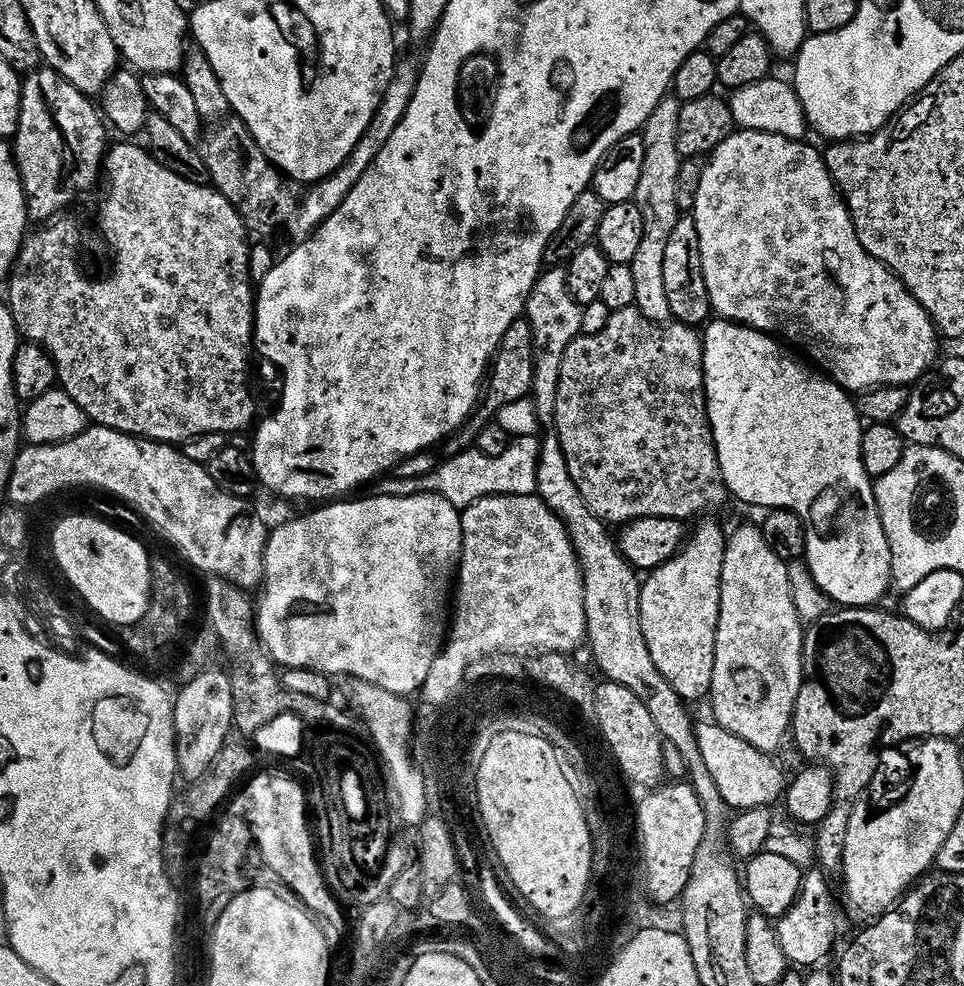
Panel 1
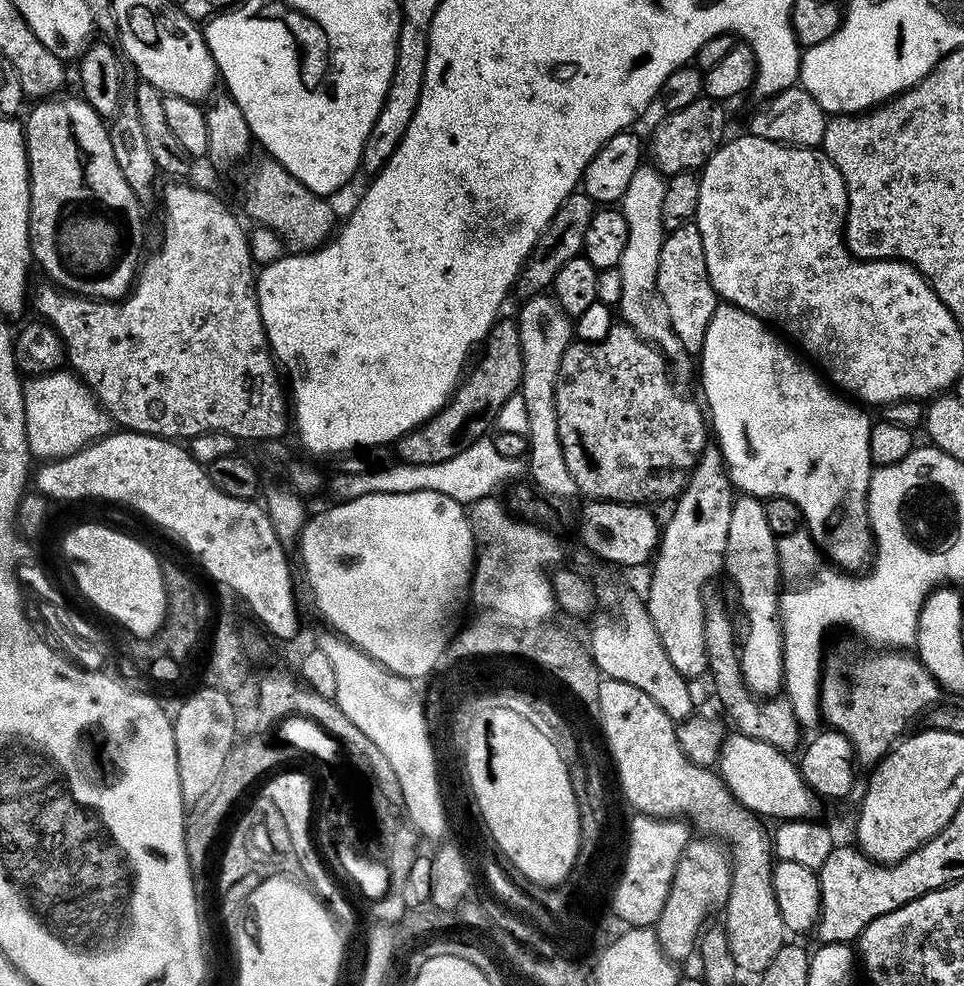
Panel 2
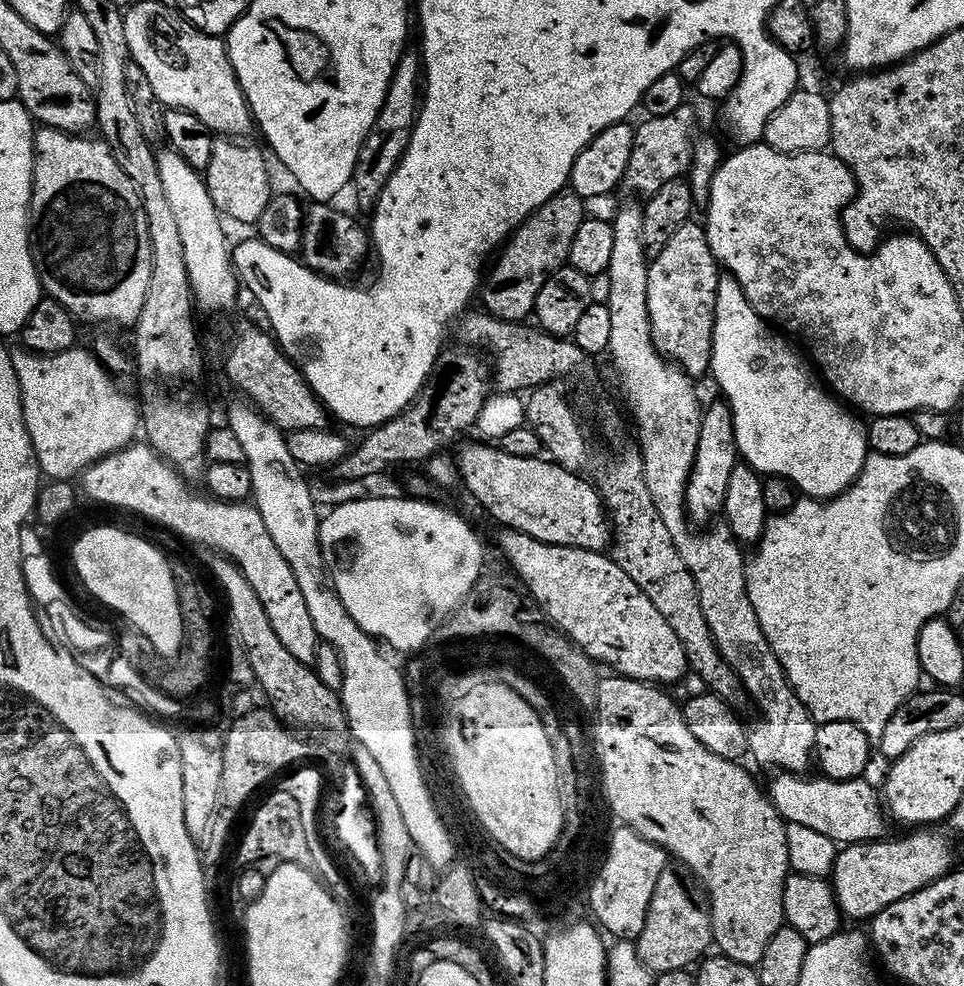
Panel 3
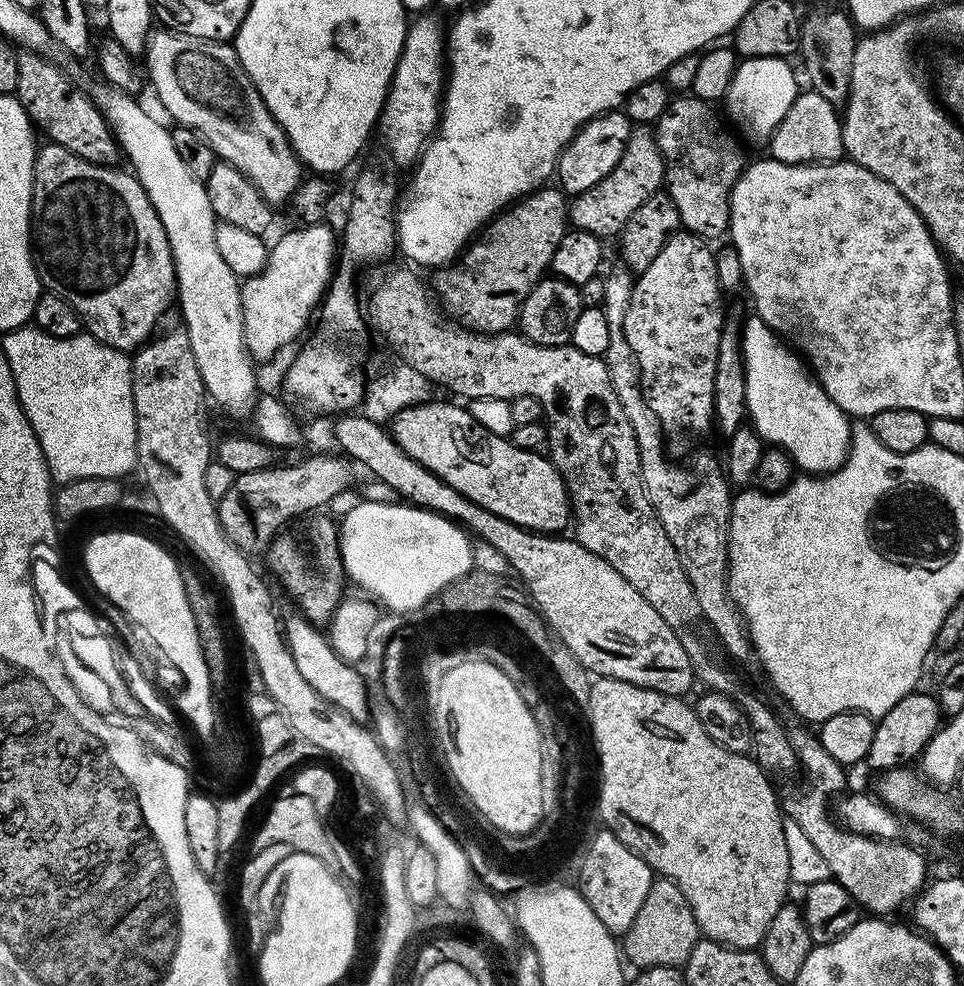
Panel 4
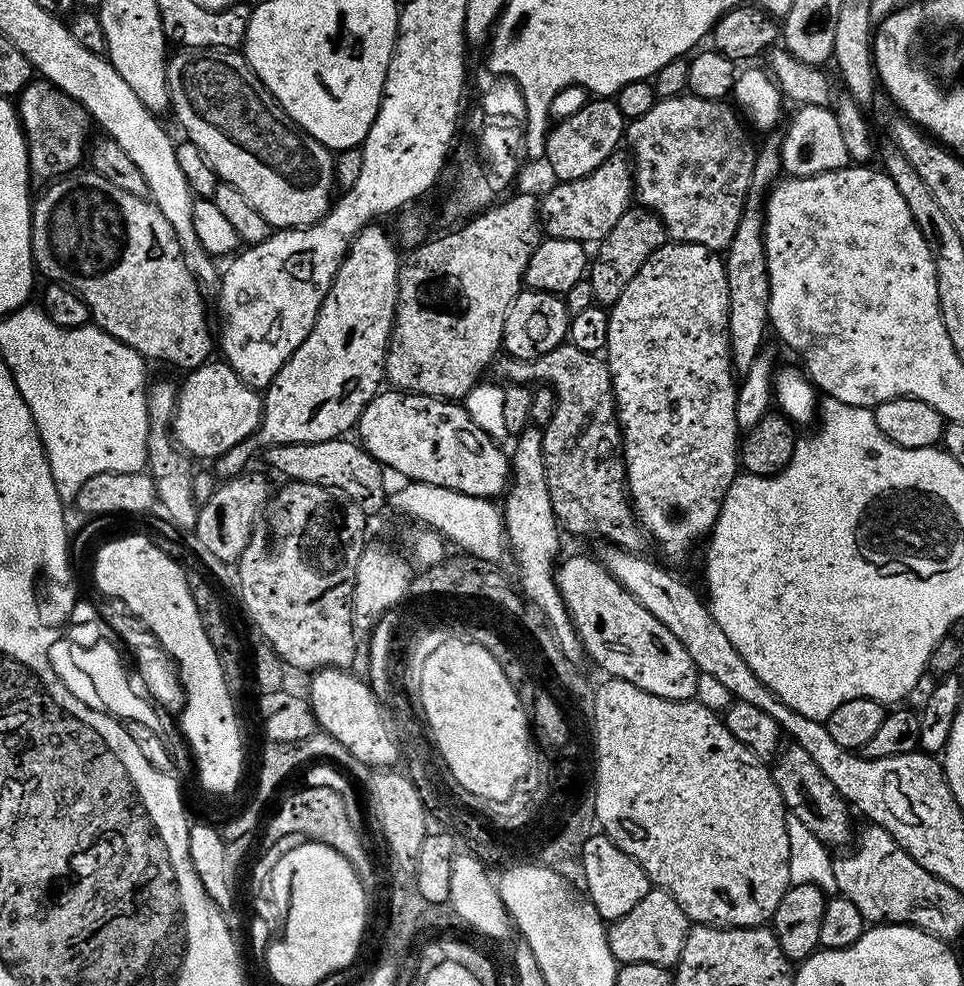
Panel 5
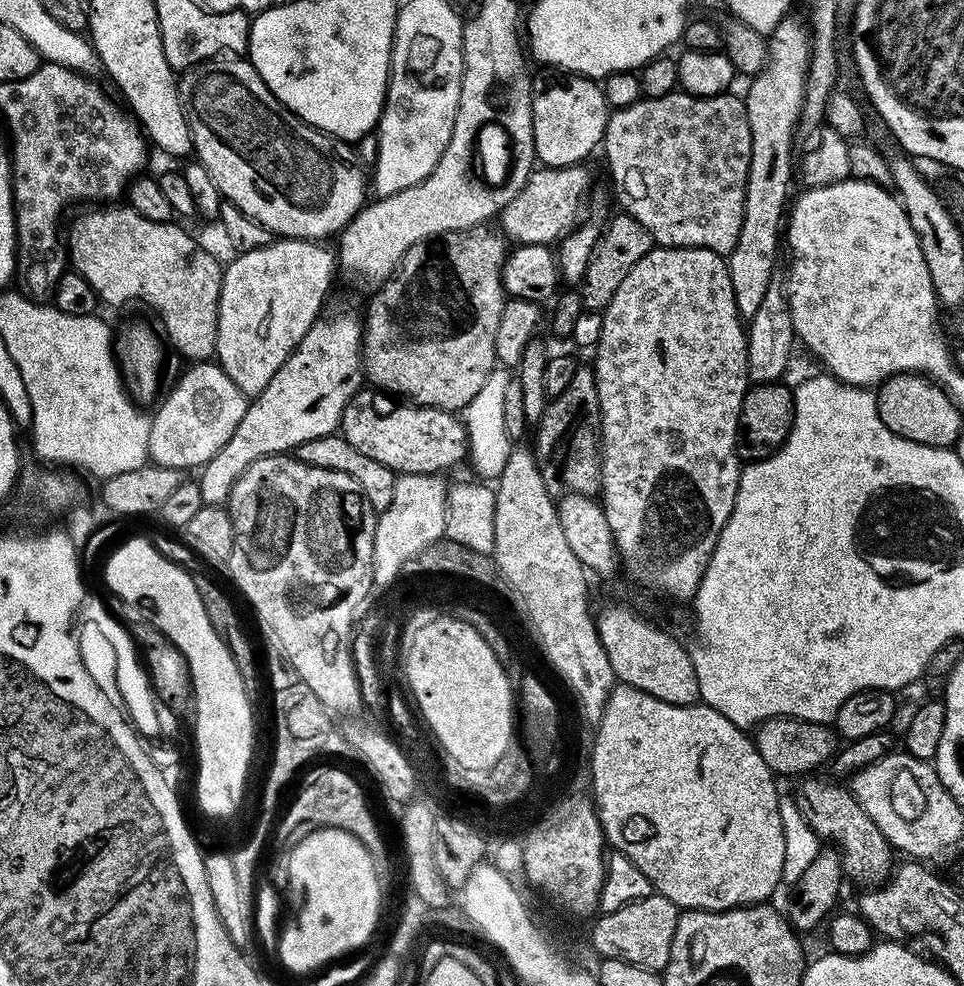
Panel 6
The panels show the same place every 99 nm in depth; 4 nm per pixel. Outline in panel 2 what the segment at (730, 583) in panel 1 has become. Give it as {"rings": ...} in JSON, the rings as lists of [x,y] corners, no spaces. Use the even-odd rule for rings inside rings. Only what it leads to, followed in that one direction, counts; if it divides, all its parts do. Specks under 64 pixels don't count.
{"rings":[[[740,494],[733,499],[732,509],[730,510],[730,535],[726,538],[726,554],[724,555],[723,571],[728,572],[728,576],[732,579],[732,584],[736,587],[736,600],[740,603],[740,608],[744,611],[744,632],[742,628],[742,639],[739,641],[740,649],[740,669],[744,675],[744,682],[756,694],[774,694],[777,693],[782,686],[784,679],[784,636],[780,633],[780,594],[782,591],[782,581],[780,579],[780,559],[778,558],[778,550],[776,542],[778,537],[770,530],[770,526],[766,523],[766,510],[764,509],[764,500],[759,496],[750,496]]]}

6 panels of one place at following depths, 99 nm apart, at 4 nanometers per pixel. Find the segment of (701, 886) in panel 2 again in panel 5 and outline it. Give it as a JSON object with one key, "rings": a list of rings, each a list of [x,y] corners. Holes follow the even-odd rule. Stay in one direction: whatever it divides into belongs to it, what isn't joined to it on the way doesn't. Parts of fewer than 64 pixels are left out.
{"rings":[[[655,886],[649,887],[646,898],[642,898],[642,902],[638,902],[638,906],[630,910],[630,914],[607,925],[610,954],[616,959],[617,965],[634,962],[675,965],[682,954],[689,927],[687,914],[682,910],[682,906],[678,906],[678,902],[674,902],[671,894]]]}

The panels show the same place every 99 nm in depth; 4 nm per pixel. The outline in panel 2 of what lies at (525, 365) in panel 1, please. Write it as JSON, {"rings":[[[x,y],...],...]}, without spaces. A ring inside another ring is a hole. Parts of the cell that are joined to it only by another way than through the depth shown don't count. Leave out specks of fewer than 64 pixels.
{"rings":[[[497,319],[492,331],[483,341],[484,357],[457,384],[448,403],[435,412],[425,424],[407,432],[396,441],[394,451],[399,459],[414,466],[433,465],[462,453],[476,439],[482,438],[495,425],[498,410],[506,398],[517,395],[522,382],[522,348],[518,342],[518,326],[515,319]],[[469,375],[469,376],[468,376]],[[489,428],[489,429],[487,429]]]}

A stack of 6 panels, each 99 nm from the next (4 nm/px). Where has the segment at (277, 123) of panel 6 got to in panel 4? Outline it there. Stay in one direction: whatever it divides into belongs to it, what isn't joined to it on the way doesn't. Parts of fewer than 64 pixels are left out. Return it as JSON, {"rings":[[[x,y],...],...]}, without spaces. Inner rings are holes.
{"rings":[[[156,30],[148,37],[147,56],[147,79],[148,76],[152,79],[152,88],[156,91],[161,106],[176,119],[175,123],[181,128],[197,132],[216,151],[217,157],[223,163],[233,164],[269,204],[287,205],[302,181],[300,158],[292,149],[292,143],[282,126],[270,114],[266,102],[262,102],[262,94],[258,94],[254,82],[246,74],[235,47],[231,43],[218,40],[199,40],[185,32]]]}

